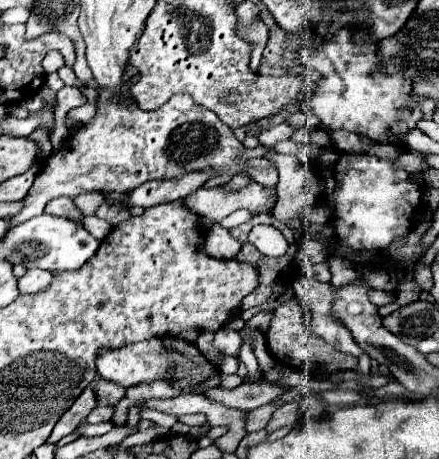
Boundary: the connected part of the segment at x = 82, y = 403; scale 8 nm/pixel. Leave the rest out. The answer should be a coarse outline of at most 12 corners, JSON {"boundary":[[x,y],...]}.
{"boundary":[[90,387],[58,419],[46,443],[70,435],[96,407]]}

